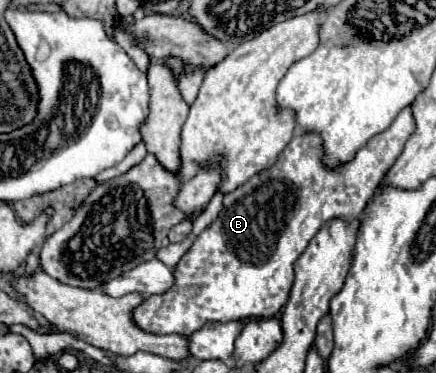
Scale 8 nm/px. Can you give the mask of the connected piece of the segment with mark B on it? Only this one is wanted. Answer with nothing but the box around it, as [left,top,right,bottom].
[132,107,414,337]

